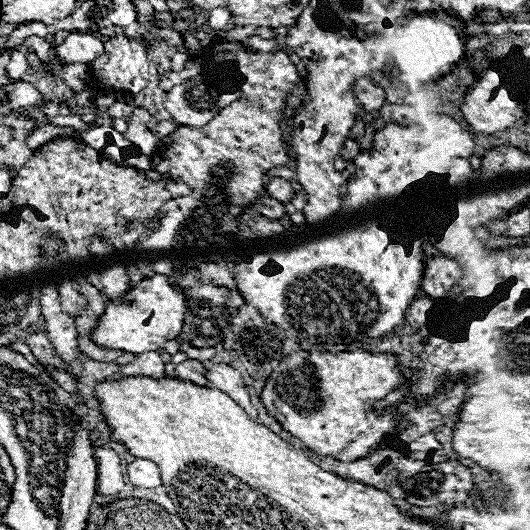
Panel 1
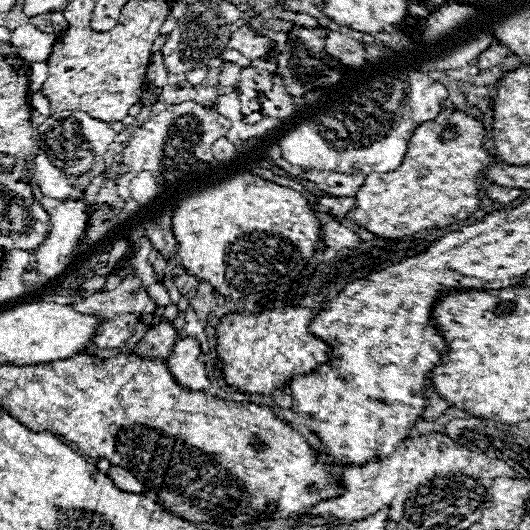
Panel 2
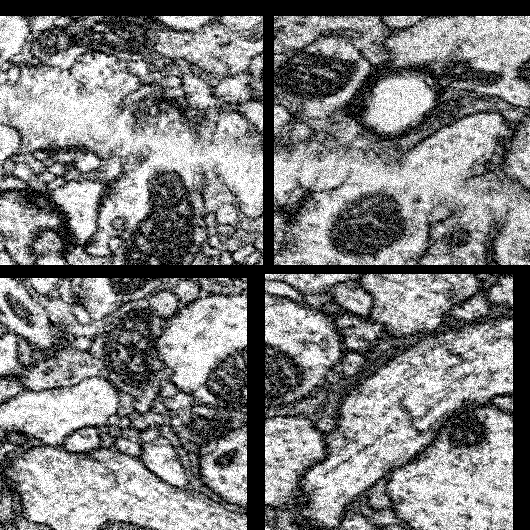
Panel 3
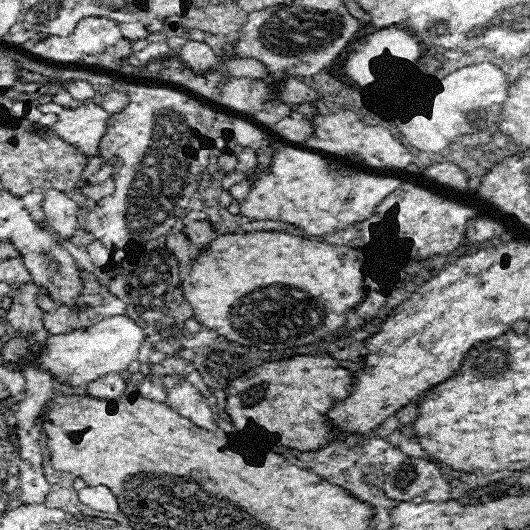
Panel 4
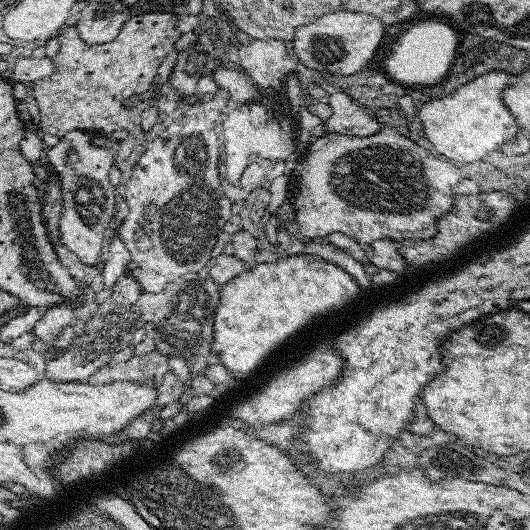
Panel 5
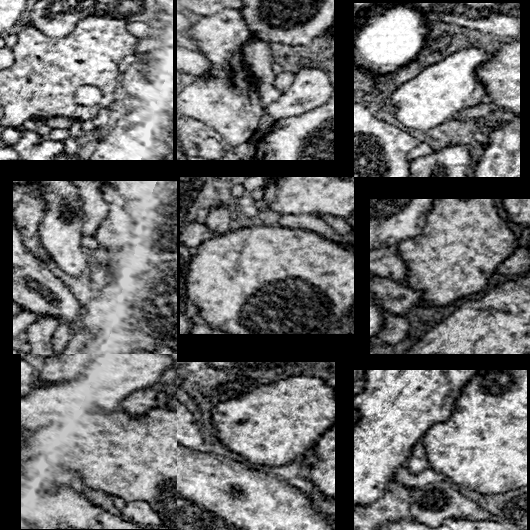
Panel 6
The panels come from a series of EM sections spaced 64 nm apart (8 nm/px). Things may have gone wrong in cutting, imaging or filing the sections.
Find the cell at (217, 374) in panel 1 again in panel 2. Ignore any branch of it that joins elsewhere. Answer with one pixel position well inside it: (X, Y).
(187, 362)

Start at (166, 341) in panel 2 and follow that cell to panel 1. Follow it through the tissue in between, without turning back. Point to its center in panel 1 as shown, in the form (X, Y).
(191, 371)

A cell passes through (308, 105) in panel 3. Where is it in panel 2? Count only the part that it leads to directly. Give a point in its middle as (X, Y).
(366, 10)

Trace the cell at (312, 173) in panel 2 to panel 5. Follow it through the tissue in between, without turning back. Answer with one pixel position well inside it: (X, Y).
(387, 256)

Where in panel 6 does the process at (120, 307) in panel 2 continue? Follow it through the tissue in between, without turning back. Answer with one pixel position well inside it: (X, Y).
(128, 341)

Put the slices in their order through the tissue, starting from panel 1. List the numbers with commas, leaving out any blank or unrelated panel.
1, 4, 3, 6, 5, 2

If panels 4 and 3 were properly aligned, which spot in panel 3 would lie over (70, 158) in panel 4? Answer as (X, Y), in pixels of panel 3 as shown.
(69, 227)

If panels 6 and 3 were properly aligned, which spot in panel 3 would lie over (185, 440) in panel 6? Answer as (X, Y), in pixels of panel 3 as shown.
(162, 474)

